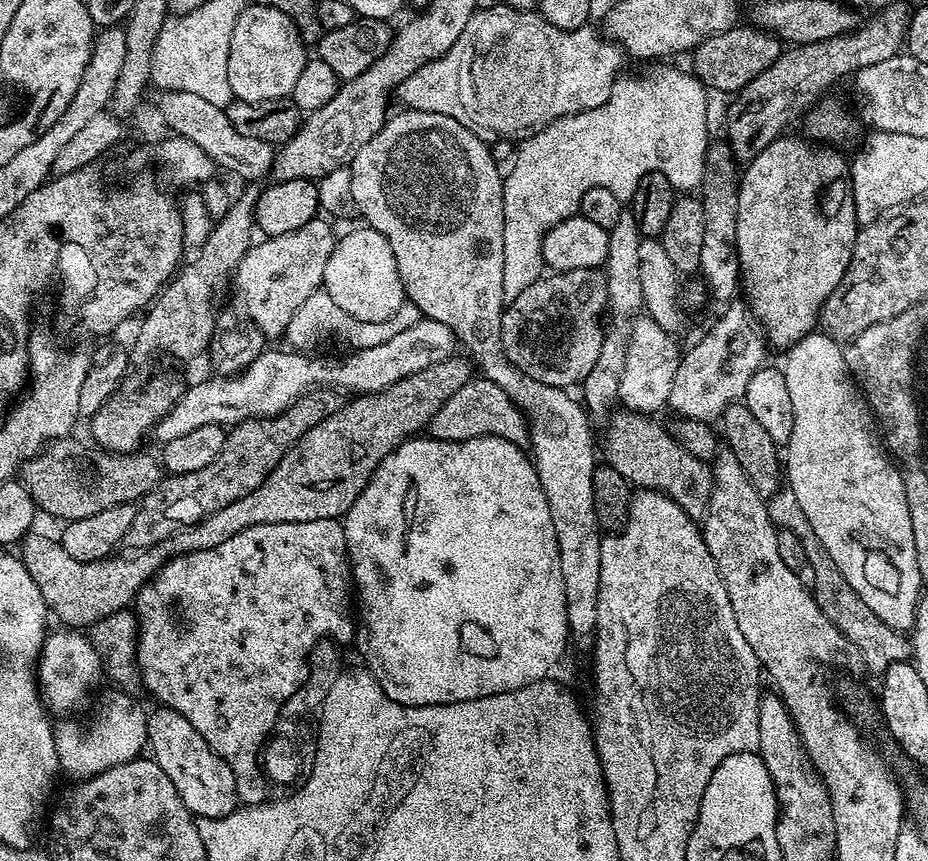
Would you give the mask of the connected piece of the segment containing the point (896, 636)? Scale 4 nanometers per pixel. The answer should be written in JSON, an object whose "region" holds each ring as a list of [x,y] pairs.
{"region":[[[788,486],[781,487],[767,501],[768,516],[777,529],[794,534],[802,542],[808,559],[807,567],[812,568],[812,580],[810,579],[810,591],[815,596],[822,614],[830,618],[830,622],[837,628],[847,640],[852,641],[858,649],[858,656],[868,663],[868,668],[876,674],[883,674],[893,660],[908,660],[910,656],[910,644],[899,631],[891,628],[886,622],[879,620],[862,602],[862,598],[851,589],[846,578],[838,570],[827,551],[819,544],[818,538],[811,529],[810,522],[798,504],[791,489]]]}

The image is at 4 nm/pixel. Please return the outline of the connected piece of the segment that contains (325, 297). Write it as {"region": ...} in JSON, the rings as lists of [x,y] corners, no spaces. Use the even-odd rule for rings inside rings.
{"region":[[[321,286],[314,290],[314,294],[310,294],[310,298],[306,298],[306,302],[302,302],[302,306],[298,306],[298,311],[295,312],[287,326],[284,338],[285,341],[288,340],[289,347],[305,354],[316,350],[312,348],[326,343],[327,340],[337,340],[338,343],[345,344],[348,350],[359,350],[370,346],[382,346],[382,342],[402,334],[402,330],[414,326],[414,322],[421,319],[418,306],[406,302],[398,306],[398,310],[390,314],[390,318],[382,318],[382,322],[362,322],[346,314],[346,310],[342,310],[342,306],[338,306],[338,302],[334,302],[334,298],[330,298],[330,294]]]}

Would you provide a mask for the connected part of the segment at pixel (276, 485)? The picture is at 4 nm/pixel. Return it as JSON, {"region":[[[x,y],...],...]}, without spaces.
{"region":[[[453,354],[447,356],[442,362],[434,362],[434,366],[426,366],[426,370],[418,370],[418,374],[410,374],[410,378],[402,378],[402,382],[394,382],[394,386],[386,386],[381,392],[366,392],[351,397],[349,404],[333,407],[332,413],[318,426],[310,426],[294,446],[282,454],[282,462],[266,474],[266,482],[258,486],[250,494],[238,498],[238,502],[230,502],[230,506],[222,506],[214,514],[204,517],[196,524],[186,524],[173,527],[169,536],[162,538],[154,546],[149,548],[137,548],[125,551],[125,556],[113,554],[104,557],[103,560],[94,562],[78,562],[66,554],[66,550],[60,545],[59,539],[48,536],[39,536],[33,530],[24,537],[18,548],[18,555],[26,570],[30,570],[30,578],[34,578],[34,586],[42,594],[49,613],[61,620],[61,625],[72,630],[88,630],[97,624],[102,618],[106,618],[115,612],[123,612],[135,601],[136,595],[149,580],[158,574],[158,570],[169,560],[182,554],[190,554],[198,550],[210,550],[210,546],[218,546],[226,542],[226,538],[234,538],[242,530],[246,530],[255,524],[289,524],[290,522],[308,522],[341,519],[354,506],[358,494],[366,490],[374,470],[390,454],[406,440],[411,440],[417,434],[423,433],[428,424],[438,414],[450,394],[462,390],[474,376],[474,364],[467,355]]]}

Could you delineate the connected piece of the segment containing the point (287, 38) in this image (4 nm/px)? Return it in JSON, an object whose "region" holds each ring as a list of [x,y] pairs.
{"region":[[[263,2],[249,3],[238,16],[234,24],[233,36],[229,38],[228,72],[231,95],[237,100],[245,100],[248,103],[291,97],[294,82],[298,82],[298,74],[302,74],[302,66],[306,66],[309,58],[309,49],[291,18],[282,14],[282,10],[274,6],[266,6]]]}

